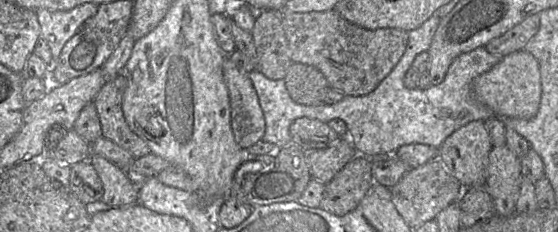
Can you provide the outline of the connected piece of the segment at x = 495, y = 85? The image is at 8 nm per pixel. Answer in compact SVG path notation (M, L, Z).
M524 50L503 56L490 70L476 77L471 86L475 99L489 107L496 115L509 118L531 119L540 104L541 83L537 60Z

